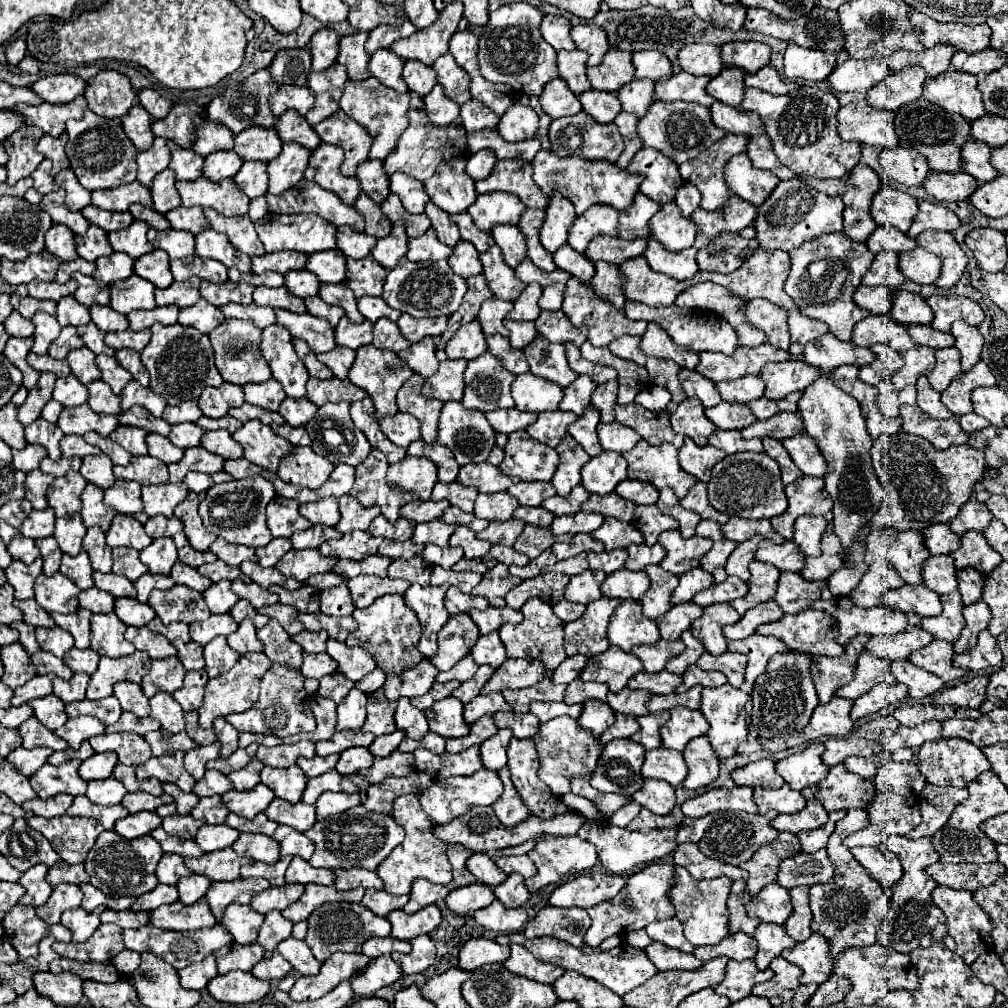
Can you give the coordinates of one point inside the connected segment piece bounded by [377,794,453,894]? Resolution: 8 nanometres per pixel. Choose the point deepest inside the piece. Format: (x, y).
(421, 855)

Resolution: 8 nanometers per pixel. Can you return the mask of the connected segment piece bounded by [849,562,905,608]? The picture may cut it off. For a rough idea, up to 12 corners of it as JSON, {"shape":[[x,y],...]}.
{"shape":[[871,562],[849,598],[879,606],[885,592],[905,582],[893,566]]}

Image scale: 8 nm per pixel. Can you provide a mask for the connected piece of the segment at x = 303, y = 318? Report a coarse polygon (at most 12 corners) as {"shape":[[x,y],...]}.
{"shape":[[275,310],[277,322],[309,348],[329,352],[337,346],[329,322],[311,314]]}

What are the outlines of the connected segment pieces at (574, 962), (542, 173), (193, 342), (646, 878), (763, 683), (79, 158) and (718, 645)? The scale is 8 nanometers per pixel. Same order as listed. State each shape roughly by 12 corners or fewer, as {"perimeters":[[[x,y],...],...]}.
{"perimeters":[[[501,934],[537,960],[575,970],[623,996],[657,968],[645,950],[619,944],[585,954],[553,936]],[[539,150],[533,178],[581,216],[631,206],[641,174]],[[153,324],[141,352],[149,388],[167,404],[223,378],[209,336]],[[649,864],[601,906],[585,944],[675,916],[675,866]],[[775,654],[755,680],[759,738],[807,726],[819,704],[813,656]],[[89,108],[67,122],[65,152],[83,188],[135,180],[121,120]],[[711,604],[689,630],[717,656],[727,652],[723,628],[741,616]]]}

